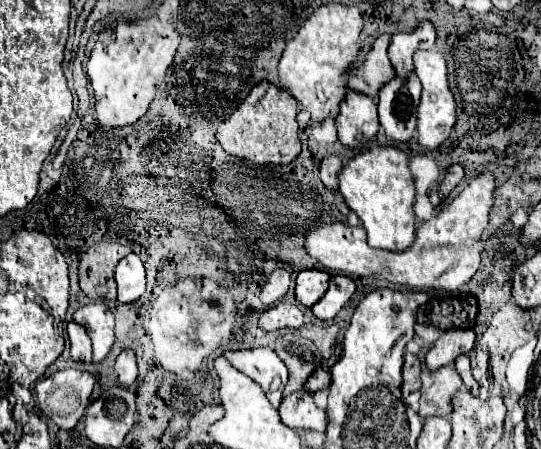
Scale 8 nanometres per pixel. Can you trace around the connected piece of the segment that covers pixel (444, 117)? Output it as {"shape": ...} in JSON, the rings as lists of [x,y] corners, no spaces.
{"shape":[[[420,50],[414,58],[414,72],[422,82],[422,96],[418,104],[418,126],[416,126],[416,142],[424,148],[436,150],[448,136],[452,126],[456,124],[456,102],[448,88],[448,68],[444,54],[434,50]]]}

